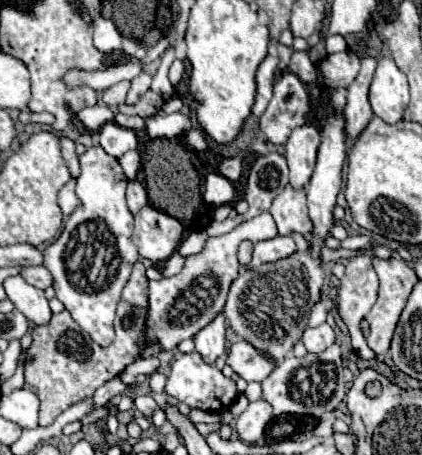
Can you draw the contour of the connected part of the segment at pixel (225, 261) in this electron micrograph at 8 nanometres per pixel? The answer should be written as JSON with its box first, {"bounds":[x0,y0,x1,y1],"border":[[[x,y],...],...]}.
{"bounds":[140,211,276,359],"border":[[[270,211],[244,221],[234,231],[217,237],[208,237],[204,249],[196,255],[186,257],[184,267],[178,275],[150,281],[148,283],[148,319],[144,325],[144,347],[140,349],[140,359],[148,359],[162,351],[172,351],[180,341],[194,337],[204,329],[222,309],[227,299],[228,287],[236,279],[240,268],[237,259],[238,247],[244,239],[256,243],[276,237],[276,223]]]}

